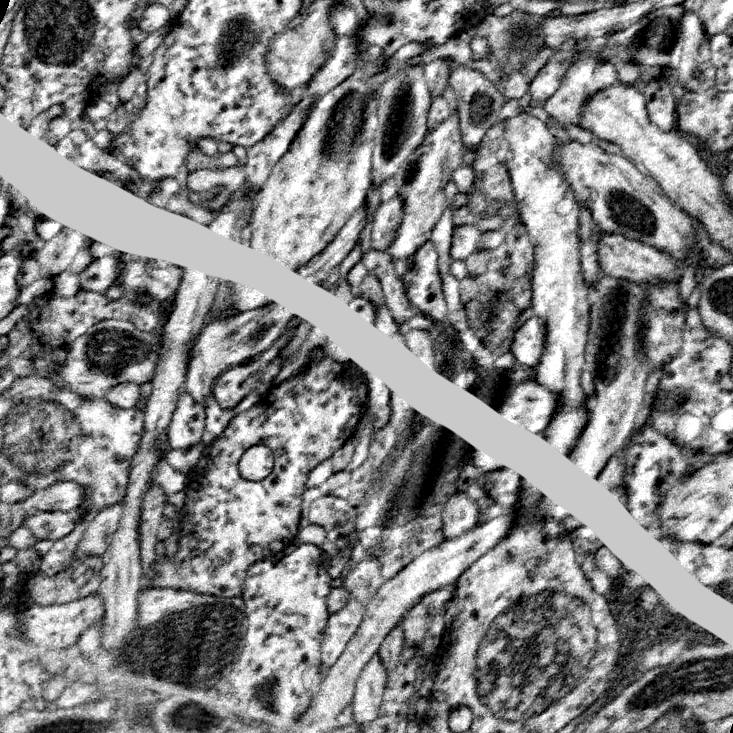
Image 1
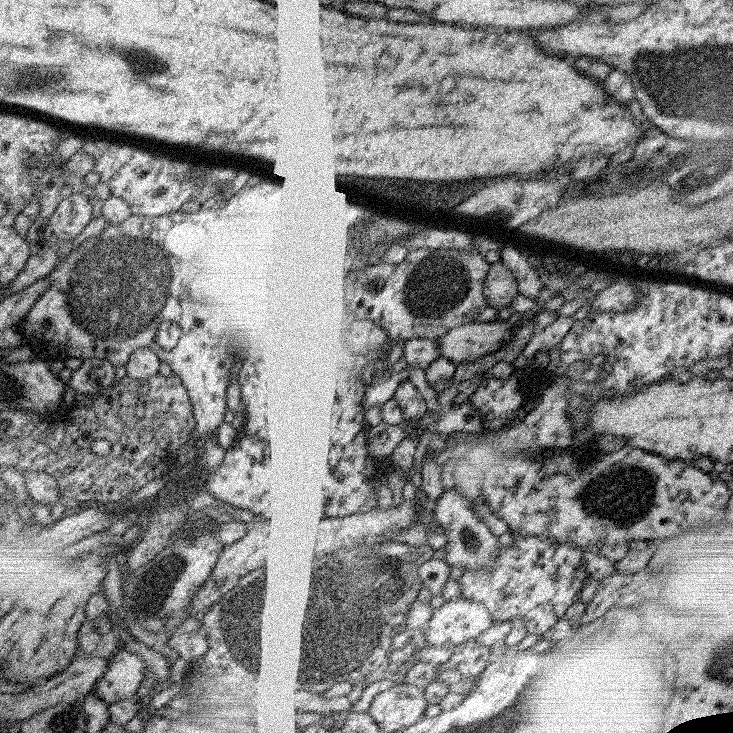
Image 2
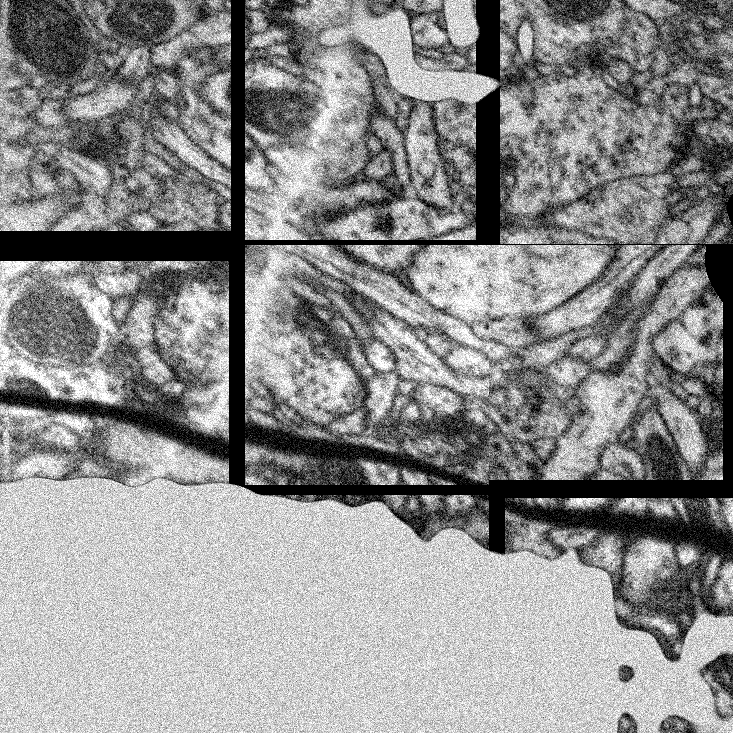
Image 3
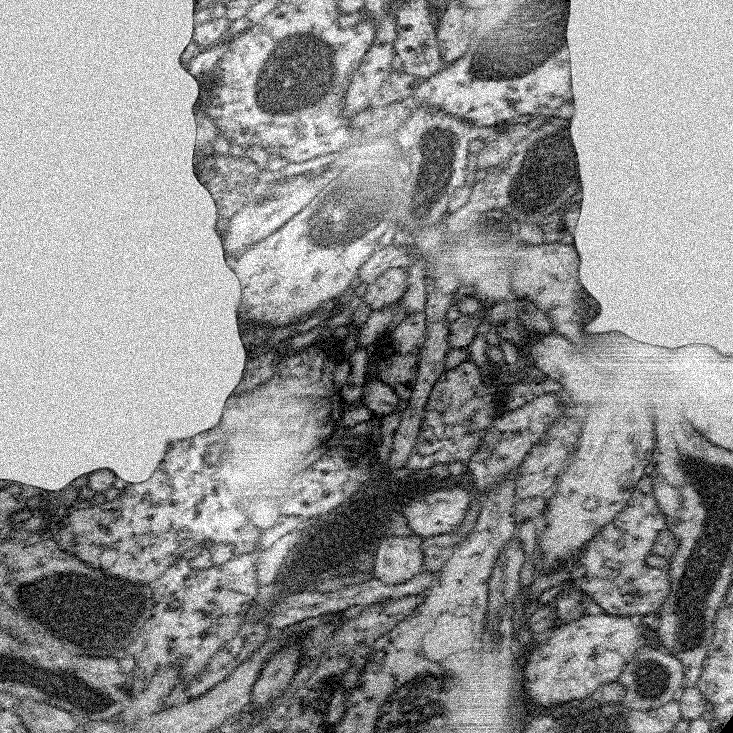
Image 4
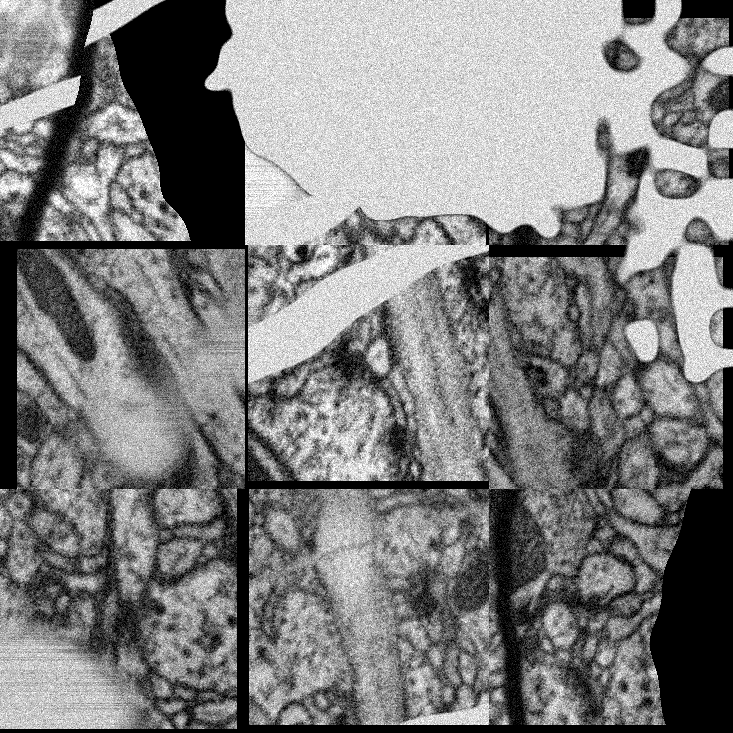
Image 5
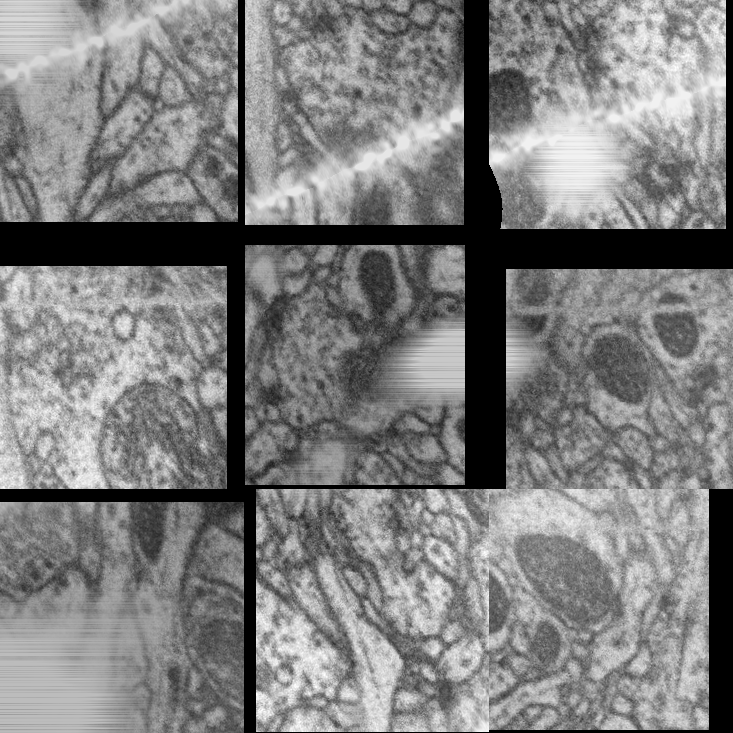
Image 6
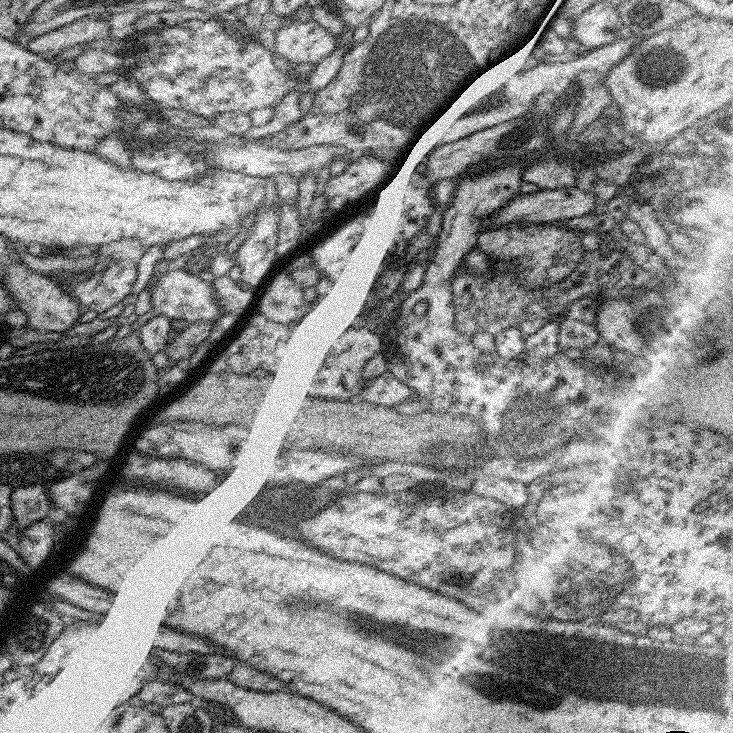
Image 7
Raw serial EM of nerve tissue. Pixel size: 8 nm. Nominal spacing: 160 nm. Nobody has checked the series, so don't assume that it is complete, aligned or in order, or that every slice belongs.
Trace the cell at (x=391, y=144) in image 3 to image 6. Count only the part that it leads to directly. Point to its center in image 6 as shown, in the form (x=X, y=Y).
(x=426, y=449)

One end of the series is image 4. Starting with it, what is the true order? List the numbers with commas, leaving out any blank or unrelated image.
4, 1, 3, 6, 5, 7, 2

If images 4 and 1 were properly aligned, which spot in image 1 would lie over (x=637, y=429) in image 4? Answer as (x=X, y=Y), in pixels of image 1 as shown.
(x=672, y=274)

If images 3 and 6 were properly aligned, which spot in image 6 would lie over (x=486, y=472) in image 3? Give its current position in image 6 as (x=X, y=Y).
(x=20, y=524)

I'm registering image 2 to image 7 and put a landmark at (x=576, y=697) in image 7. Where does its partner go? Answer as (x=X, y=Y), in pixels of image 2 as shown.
(x=18, y=41)

